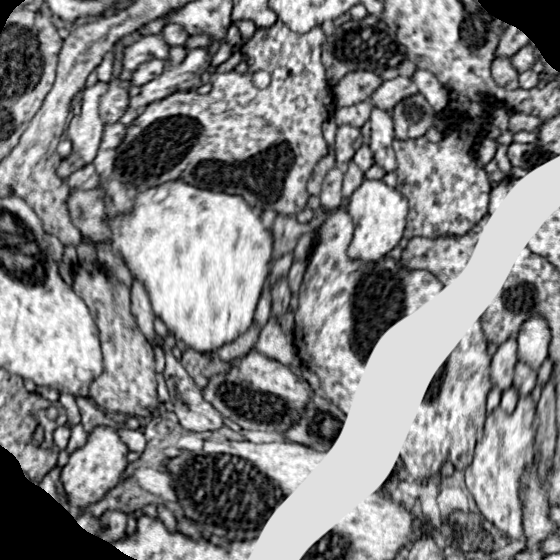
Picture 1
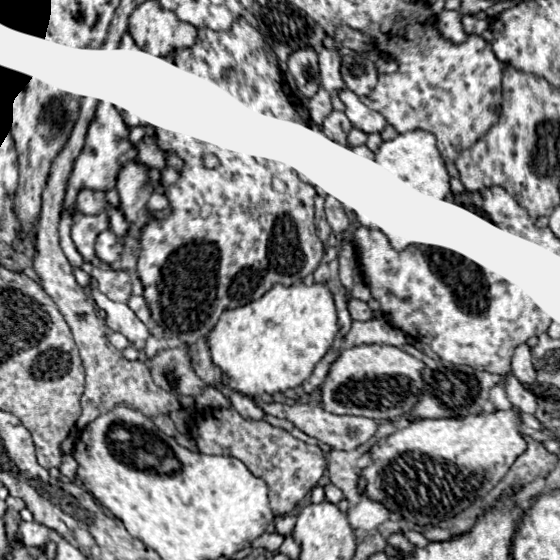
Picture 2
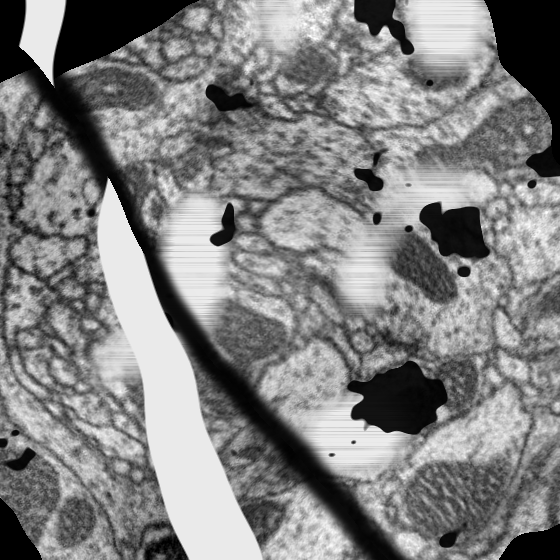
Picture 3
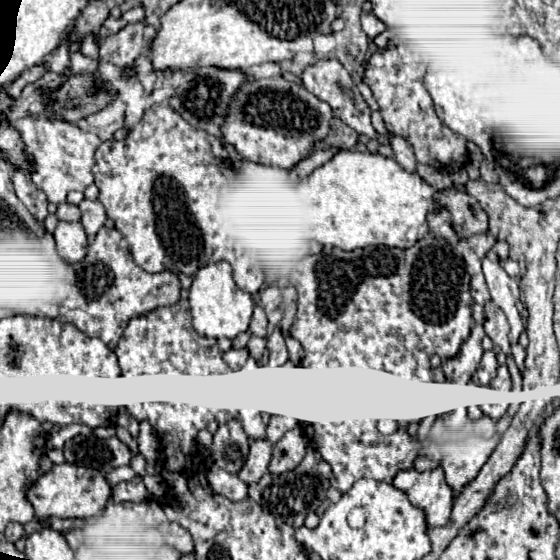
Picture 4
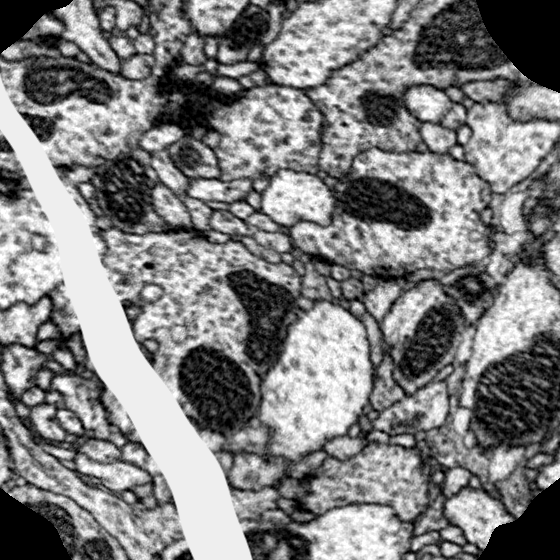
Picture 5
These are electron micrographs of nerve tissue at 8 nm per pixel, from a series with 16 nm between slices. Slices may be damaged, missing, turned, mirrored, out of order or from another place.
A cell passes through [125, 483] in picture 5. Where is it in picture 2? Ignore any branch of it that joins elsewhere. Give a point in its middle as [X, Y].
[119, 317]

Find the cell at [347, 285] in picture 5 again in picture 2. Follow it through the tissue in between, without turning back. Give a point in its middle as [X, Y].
[360, 311]

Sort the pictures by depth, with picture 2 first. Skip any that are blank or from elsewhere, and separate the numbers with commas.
2, 3, 4, 1, 5

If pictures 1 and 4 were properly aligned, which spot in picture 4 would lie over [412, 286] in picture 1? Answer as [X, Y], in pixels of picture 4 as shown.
[158, 255]

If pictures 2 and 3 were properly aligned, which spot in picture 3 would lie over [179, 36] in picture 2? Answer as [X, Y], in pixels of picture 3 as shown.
[71, 251]

